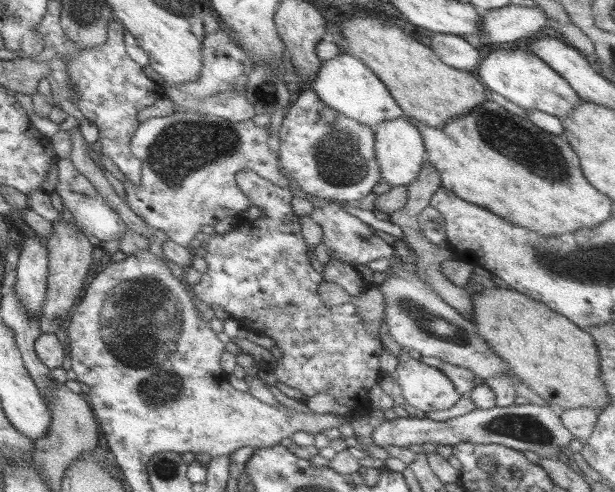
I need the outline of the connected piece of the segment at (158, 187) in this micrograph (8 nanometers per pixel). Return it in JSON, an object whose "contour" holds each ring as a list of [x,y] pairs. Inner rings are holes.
{"contour":[[[180,111],[179,113],[174,112],[172,115],[166,117],[152,117],[144,122],[140,122],[139,127],[136,129],[136,132],[134,132],[133,137],[131,138],[129,147],[131,153],[141,160],[141,181],[138,183],[130,183],[129,181],[122,182],[126,190],[126,201],[128,201],[127,205],[142,220],[144,220],[148,227],[151,227],[154,230],[162,230],[162,232],[167,234],[167,240],[173,240],[176,244],[187,247],[190,244],[190,241],[195,238],[196,234],[201,231],[200,226],[214,226],[214,224],[219,220],[228,217],[233,217],[239,220],[242,212],[249,206],[253,205],[250,198],[248,198],[248,196],[246,196],[246,194],[244,194],[237,185],[235,179],[237,172],[246,169],[253,170],[256,174],[259,174],[262,178],[268,179],[272,182],[272,184],[275,184],[280,188],[290,188],[290,180],[288,180],[288,178],[278,169],[279,155],[268,147],[269,138],[270,126],[256,125],[252,119],[233,123],[226,121],[225,118],[213,114]]]}

